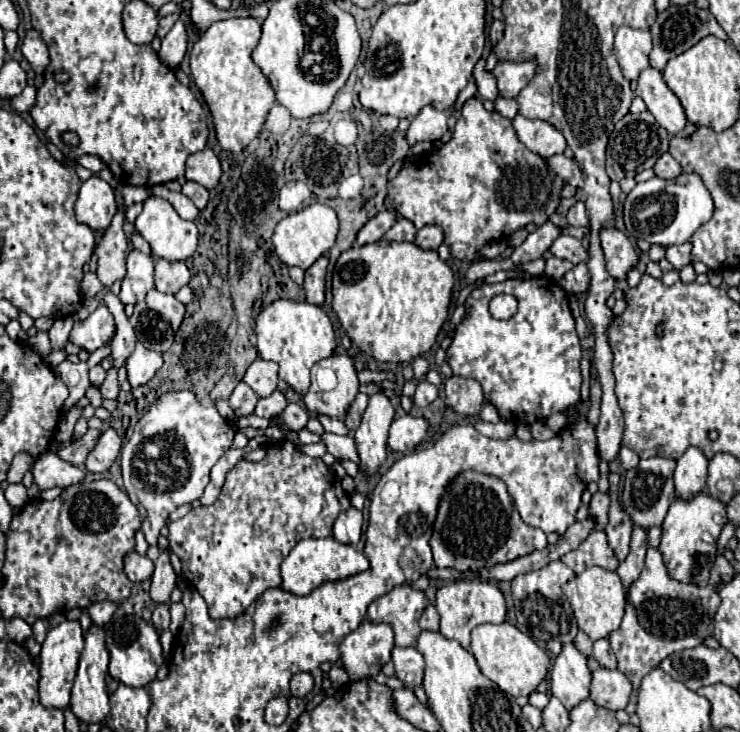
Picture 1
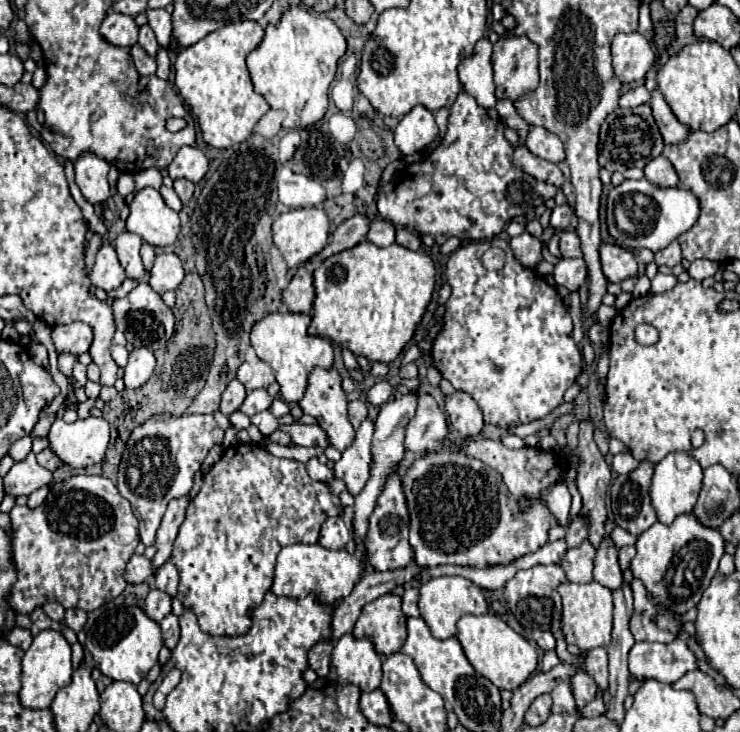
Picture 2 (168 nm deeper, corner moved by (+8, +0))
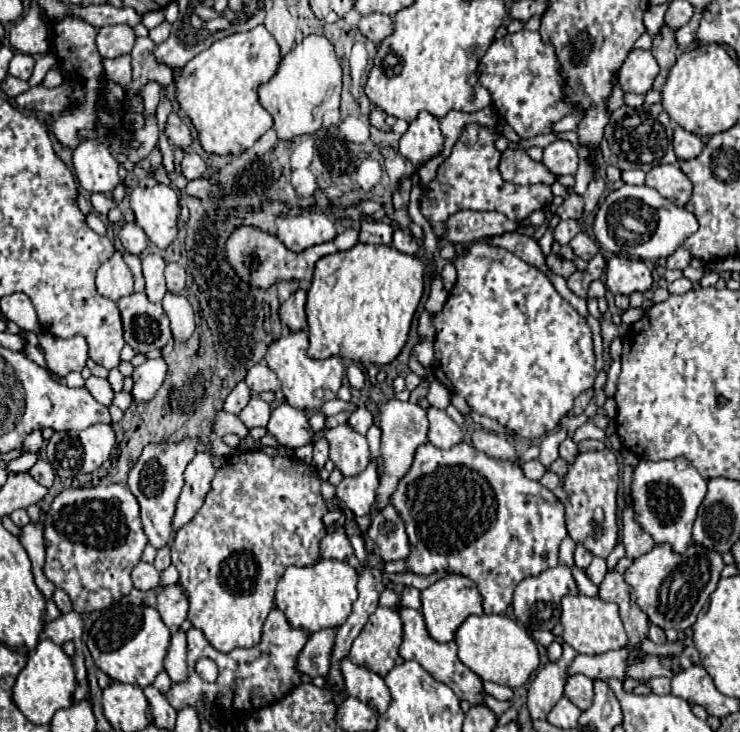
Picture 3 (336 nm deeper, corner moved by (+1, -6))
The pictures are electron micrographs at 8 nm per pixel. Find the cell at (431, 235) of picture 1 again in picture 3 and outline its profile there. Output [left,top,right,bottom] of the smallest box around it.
[393,228,419,254]

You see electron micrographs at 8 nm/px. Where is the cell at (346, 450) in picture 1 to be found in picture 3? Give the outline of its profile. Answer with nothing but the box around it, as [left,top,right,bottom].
[267,404,313,448]

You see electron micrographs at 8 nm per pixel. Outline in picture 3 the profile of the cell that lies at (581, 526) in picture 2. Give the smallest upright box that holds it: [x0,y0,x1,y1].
[575,544,593,570]

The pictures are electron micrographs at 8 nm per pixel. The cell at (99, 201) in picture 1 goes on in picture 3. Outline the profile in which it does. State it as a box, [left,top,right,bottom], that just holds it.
[73,140,119,194]

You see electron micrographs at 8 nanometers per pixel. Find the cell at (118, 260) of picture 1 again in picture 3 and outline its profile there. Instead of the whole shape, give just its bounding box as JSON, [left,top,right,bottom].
[97,252,133,302]

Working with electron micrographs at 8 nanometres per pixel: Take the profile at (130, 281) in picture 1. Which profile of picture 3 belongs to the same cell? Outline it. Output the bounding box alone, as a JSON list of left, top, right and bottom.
[119,224,149,256]

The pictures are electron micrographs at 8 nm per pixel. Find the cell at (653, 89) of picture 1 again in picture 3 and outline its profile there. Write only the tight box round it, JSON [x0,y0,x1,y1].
[673,124,703,160]

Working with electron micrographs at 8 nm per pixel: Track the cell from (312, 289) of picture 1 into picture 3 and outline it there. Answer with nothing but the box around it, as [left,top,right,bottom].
[279,290,307,330]

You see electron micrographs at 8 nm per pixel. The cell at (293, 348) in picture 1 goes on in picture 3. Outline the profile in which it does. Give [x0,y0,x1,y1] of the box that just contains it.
[265,330,345,408]

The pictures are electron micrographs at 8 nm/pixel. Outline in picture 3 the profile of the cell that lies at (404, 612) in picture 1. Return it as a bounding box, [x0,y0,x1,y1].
[351,606,403,676]

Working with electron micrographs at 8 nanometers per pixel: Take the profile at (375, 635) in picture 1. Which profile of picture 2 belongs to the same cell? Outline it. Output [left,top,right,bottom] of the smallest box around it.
[328,634,382,692]

